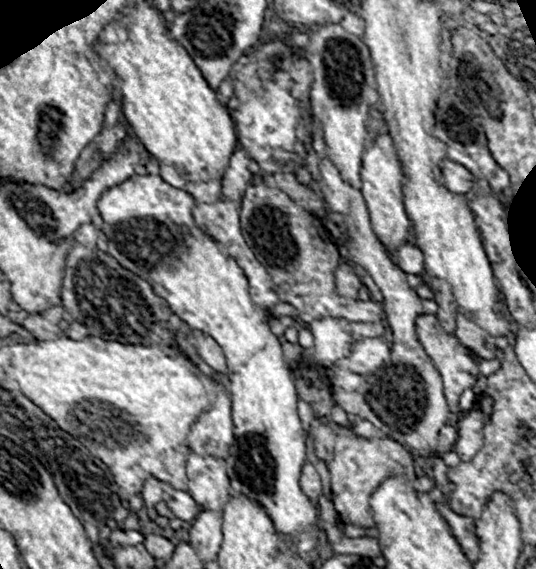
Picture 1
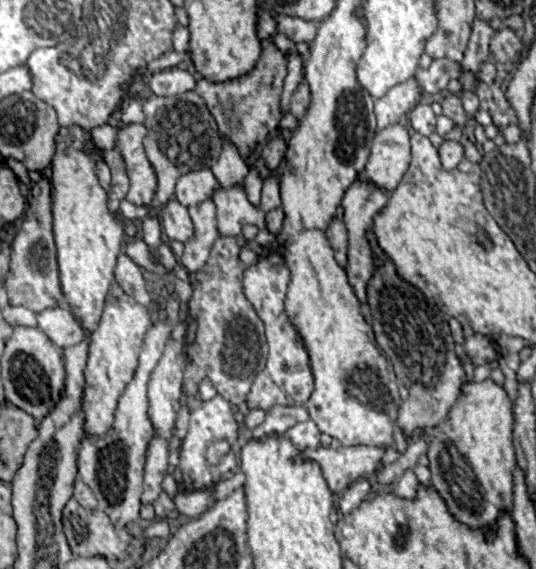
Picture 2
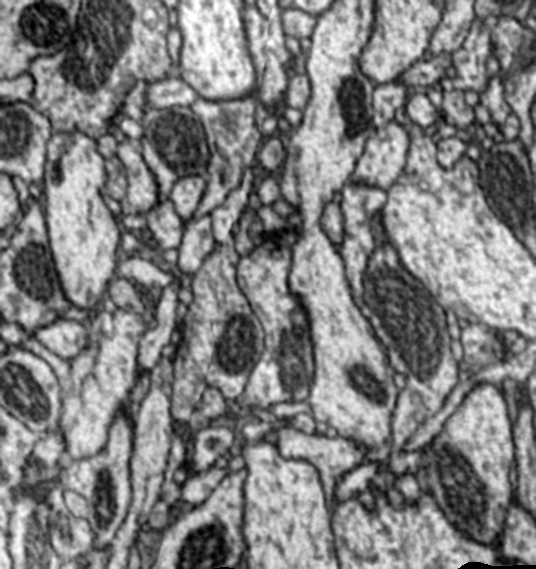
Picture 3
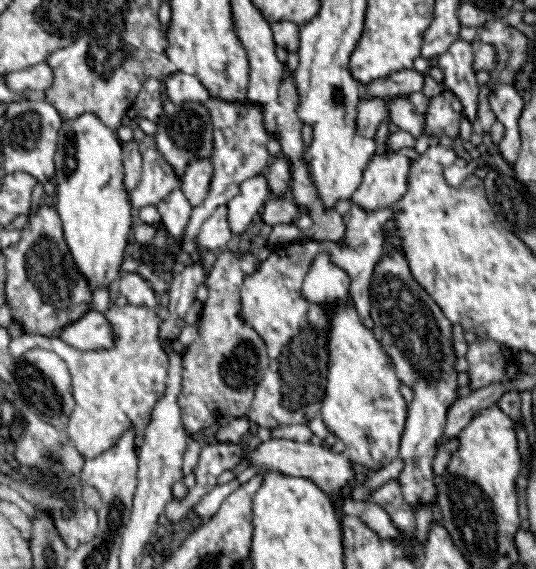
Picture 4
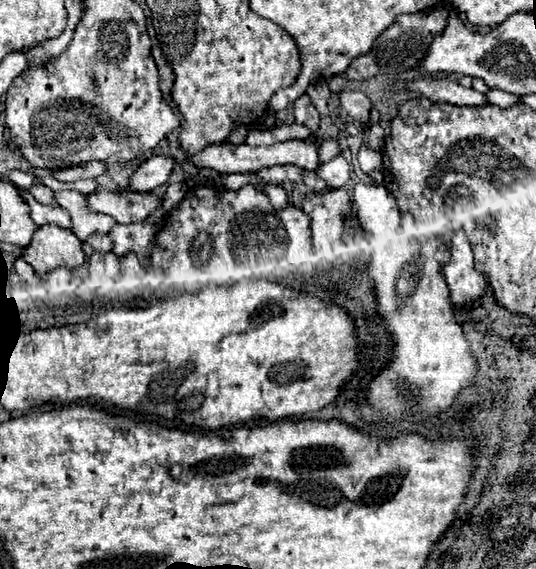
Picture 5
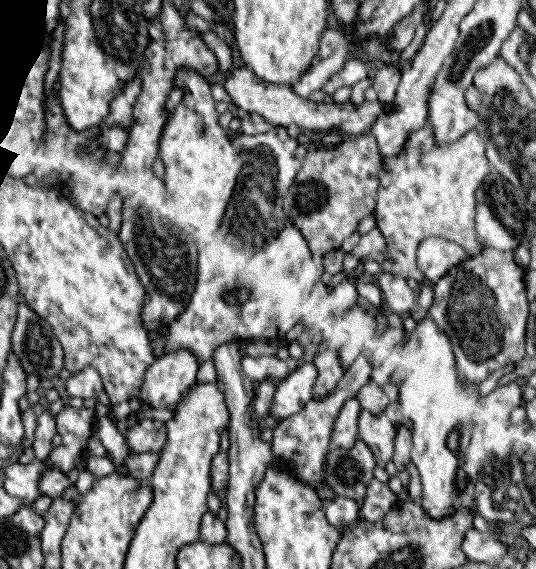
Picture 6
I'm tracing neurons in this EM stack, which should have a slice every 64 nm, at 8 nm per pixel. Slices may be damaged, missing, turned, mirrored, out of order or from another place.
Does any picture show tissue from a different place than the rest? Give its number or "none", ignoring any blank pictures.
5

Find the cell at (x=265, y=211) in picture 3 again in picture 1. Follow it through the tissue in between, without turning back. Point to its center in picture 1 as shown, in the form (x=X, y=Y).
(x=333, y=338)

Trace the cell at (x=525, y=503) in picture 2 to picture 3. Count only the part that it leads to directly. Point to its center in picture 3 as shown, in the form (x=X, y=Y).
(x=521, y=541)

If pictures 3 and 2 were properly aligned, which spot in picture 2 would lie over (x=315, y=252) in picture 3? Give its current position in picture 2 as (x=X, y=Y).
(x=316, y=261)

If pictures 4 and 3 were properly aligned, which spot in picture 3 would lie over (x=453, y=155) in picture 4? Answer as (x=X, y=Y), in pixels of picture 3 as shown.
(x=466, y=148)

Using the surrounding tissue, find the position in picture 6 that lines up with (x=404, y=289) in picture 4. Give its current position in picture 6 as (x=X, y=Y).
(x=157, y=275)

